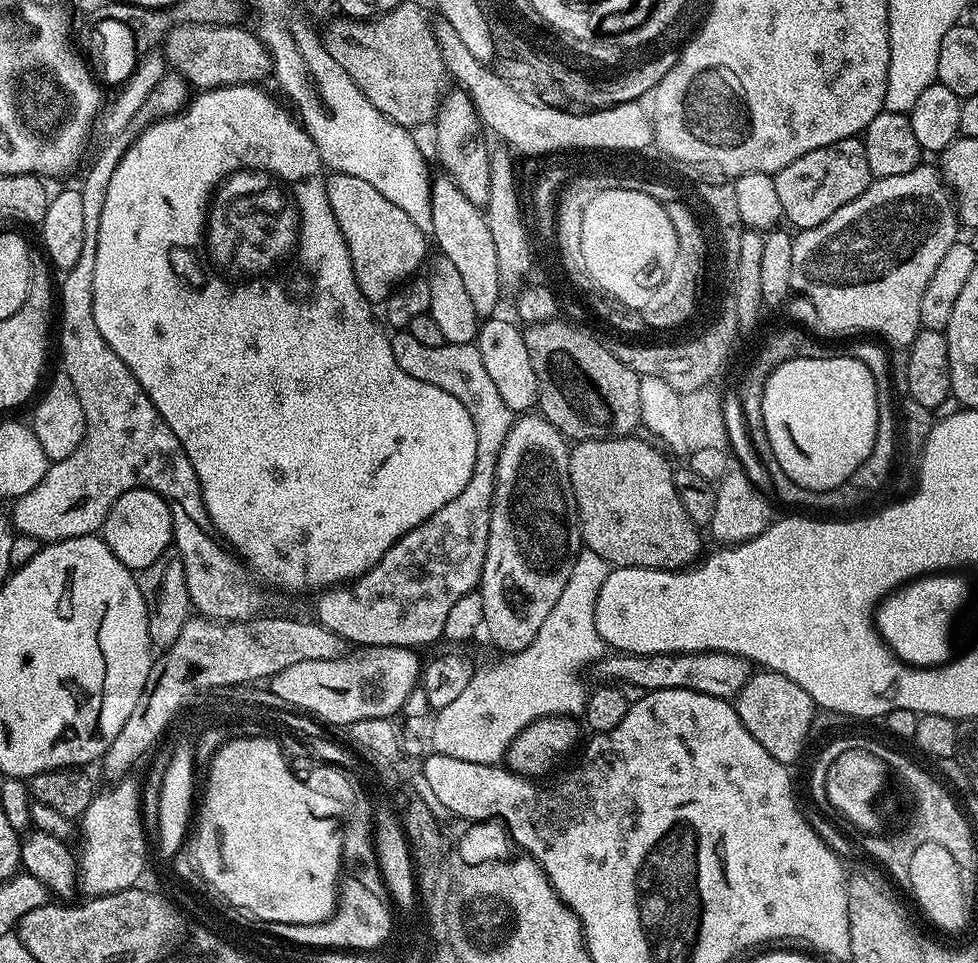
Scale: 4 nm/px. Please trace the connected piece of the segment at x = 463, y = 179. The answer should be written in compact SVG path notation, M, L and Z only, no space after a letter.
M463 90L449 91L440 101L440 109L436 112L434 129L436 128L436 152L440 155L440 164L445 173L466 194L466 198L477 206L487 205L490 198L490 153L484 144L472 140L482 125L476 115L476 107L472 99Z

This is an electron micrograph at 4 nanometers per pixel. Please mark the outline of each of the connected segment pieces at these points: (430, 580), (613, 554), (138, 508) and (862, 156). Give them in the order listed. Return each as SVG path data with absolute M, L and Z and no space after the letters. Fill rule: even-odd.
M406 330L391 333L394 362L410 374L410 378L419 378L422 382L430 382L430 386L438 386L438 390L446 390L446 394L454 394L466 410L470 410L470 418L476 424L478 443L476 446L476 465L472 471L470 482L454 502L446 502L438 514L426 518L414 530L407 532L370 570L363 572L348 586L332 586L321 591L316 600L315 619L322 627L337 632L349 645L381 648L382 646L398 646L420 650L423 644L432 644L444 635L446 617L454 602L462 598L462 594L477 591L480 575L484 569L486 546L490 538L490 514L492 499L496 485L496 467L498 454L502 454L502 442L506 442L506 434L510 434L514 414L510 406L498 394L494 382L490 378L486 366L482 366L482 354L478 354L475 343L450 344L442 346L422 346L422 342L414 339L414 334Z
M635 435L631 436L620 436L616 440L581 440L571 445L568 457L570 458L570 482L568 483L569 488L572 490L572 503L576 506L576 518L580 522L580 538L585 549L594 551L599 557L604 558L608 565L612 568L661 568L662 570L679 570L687 568L699 561L702 556L700 552L700 532L701 529L694 523L690 522L690 518L686 518L686 510L682 510L682 502L678 502L678 490L674 490L674 478L672 473L674 471L673 465L668 465L668 460L655 448L652 444L647 444L644 440L636 440Z
M132 488L110 506L104 519L102 539L122 566L133 570L148 568L173 547L170 506L148 488Z
M851 136L842 142L822 146L822 150L810 150L810 154L794 158L790 166L773 175L783 219L789 220L793 224L791 227L796 230L816 228L826 222L830 214L842 210L842 206L861 196L873 179L870 162L866 162L866 146L860 136Z

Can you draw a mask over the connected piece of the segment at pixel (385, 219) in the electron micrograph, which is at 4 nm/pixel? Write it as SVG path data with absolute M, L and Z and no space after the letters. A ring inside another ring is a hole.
M335 172L325 179L325 186L331 213L334 214L335 221L338 222L339 229L342 230L344 241L347 244L358 288L368 301L373 304L382 304L393 289L415 275L419 266L421 269L425 263L428 256L428 253L426 254L427 233L420 231L418 226L407 217L404 210L383 198L382 194L379 194L370 182L365 182L362 178Z

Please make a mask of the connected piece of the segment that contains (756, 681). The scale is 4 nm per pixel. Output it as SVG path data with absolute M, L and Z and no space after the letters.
M767 670L749 676L742 690L734 697L734 707L738 718L742 718L742 726L754 734L758 746L762 746L770 758L785 766L792 766L803 754L804 743L808 744L810 740L808 731L811 729L811 719L818 709L810 694L806 694L796 680Z

